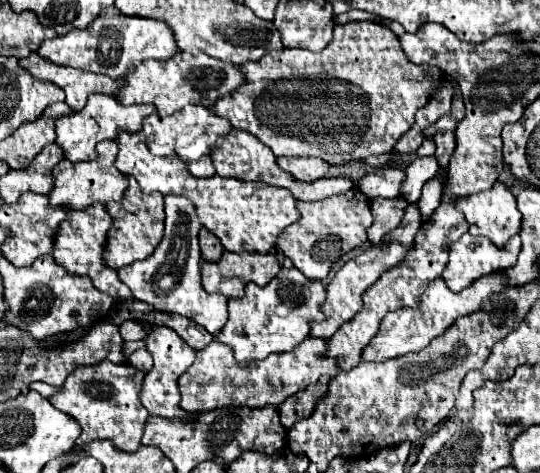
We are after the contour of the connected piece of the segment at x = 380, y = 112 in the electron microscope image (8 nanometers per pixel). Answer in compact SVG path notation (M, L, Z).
M353 22L353 24L345 24L345 26L335 26L331 44L325 50L321 50L321 52L309 52L309 50L301 50L301 48L285 48L285 50L275 52L275 54L265 54L259 62L245 62L241 66L241 70L243 70L243 76L247 78L247 84L239 86L239 90L235 90L235 94L227 94L227 98L221 98L215 106L209 106L209 110L215 116L227 118L233 128L247 130L253 136L257 136L265 146L269 146L273 150L275 156L317 156L317 158L321 158L321 160L325 160L329 164L343 164L343 162L351 162L351 160L365 160L371 154L377 156L377 154L391 152L395 148L397 140L413 126L415 112L419 108L423 108L431 100L435 88L443 80L443 72L439 68L429 66L429 64L413 64L413 62L409 62L405 52L399 46L399 38L387 26L375 24L375 22Z

